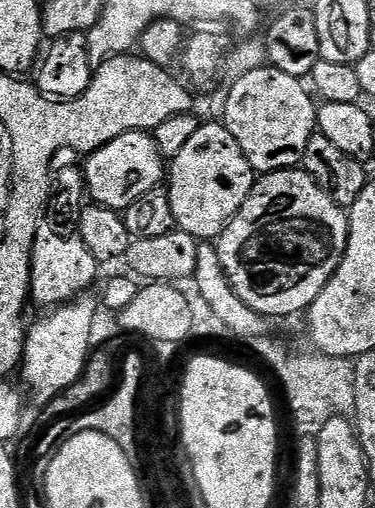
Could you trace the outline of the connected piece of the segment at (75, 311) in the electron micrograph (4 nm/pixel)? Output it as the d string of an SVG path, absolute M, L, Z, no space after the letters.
M82 294L68 304L47 311L43 320L38 320L35 324L33 321L29 325L26 334L26 347L22 349L20 373L22 372L23 378L26 379L31 394L39 400L39 405L46 405L53 396L58 396L65 388L72 386L72 382L76 382L76 378L80 378L86 360L92 351L90 339L94 336L94 315L97 312L100 312L99 301L95 297L93 300L90 294Z

